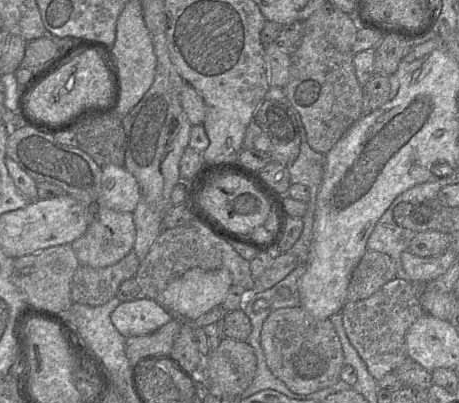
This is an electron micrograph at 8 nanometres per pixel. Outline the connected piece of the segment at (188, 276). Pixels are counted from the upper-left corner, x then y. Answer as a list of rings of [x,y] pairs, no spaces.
[[[193,268],[171,282],[155,301],[180,318],[184,318],[186,321],[195,321],[215,306],[220,305],[232,284],[232,275],[227,269]]]

